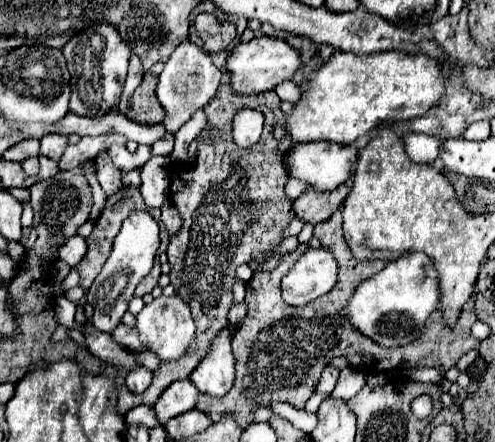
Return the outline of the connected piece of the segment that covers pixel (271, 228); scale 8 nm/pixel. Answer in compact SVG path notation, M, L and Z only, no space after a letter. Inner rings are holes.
M219 85L215 97L203 109L207 115L207 127L199 135L199 159L191 165L191 169L187 169L185 165L175 165L171 169L171 177L175 177L171 181L171 199L183 215L185 223L181 231L171 237L167 249L171 265L169 277L175 293L183 297L183 301L187 301L187 305L191 307L197 331L187 353L179 361L163 361L153 373L153 383L141 395L135 395L127 389L127 372L113 365L113 381L119 393L119 415L125 415L137 405L155 405L167 385L177 379L189 377L191 369L195 369L195 365L199 365L199 361L203 359L203 353L207 353L211 337L219 329L223 329L223 325L227 325L227 311L233 303L231 287L237 281L237 265L247 263L249 259L259 259L261 255L277 247L281 241L279 233L291 223L291 199L285 193L285 183L289 177L285 167L285 153L291 141L285 139L281 129L285 125L285 113L279 109L279 101L281 99L275 91L259 95L237 95L229 89L229 85ZM243 107L257 109L265 115L261 141L251 149L239 149L231 137L233 115ZM211 129L219 131L219 139L209 139Z

